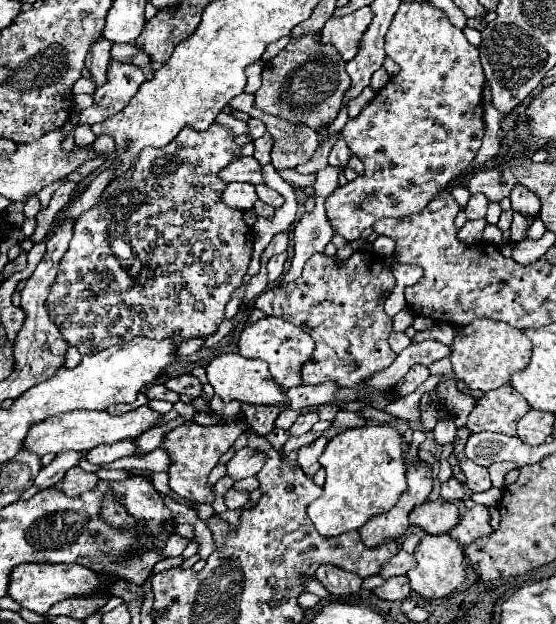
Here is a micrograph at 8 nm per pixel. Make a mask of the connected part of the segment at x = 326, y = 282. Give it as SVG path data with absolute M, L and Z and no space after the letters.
M317 252L305 262L303 274L295 282L265 290L257 296L255 306L269 316L293 322L315 340L315 352L299 372L303 386L323 382L357 386L371 374L391 366L397 356L387 344L393 328L391 318L383 310L393 288L393 272L375 254L353 252L349 260L339 262L337 256Z

